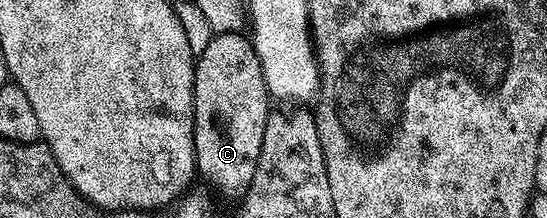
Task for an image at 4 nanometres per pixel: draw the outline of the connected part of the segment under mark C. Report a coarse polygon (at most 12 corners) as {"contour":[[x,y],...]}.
{"contour":[[252,38],[195,63],[195,168],[242,199],[269,94]]}

